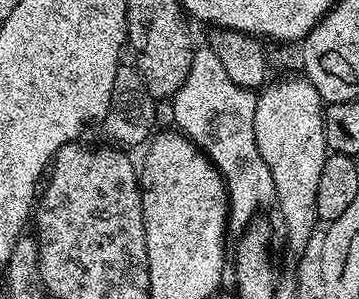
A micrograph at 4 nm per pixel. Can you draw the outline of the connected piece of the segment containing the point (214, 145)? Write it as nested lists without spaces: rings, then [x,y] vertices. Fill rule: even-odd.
[[[207,46],[194,51],[187,78],[189,84],[201,84],[201,116],[209,116],[209,151],[205,155],[225,181],[229,202],[228,231],[239,234],[260,213],[257,212],[260,208],[274,203],[275,182],[271,182],[271,170],[267,170],[267,162],[263,162],[263,154],[259,154],[259,146],[255,146],[257,98],[250,89],[231,82],[219,58],[215,58]]]

